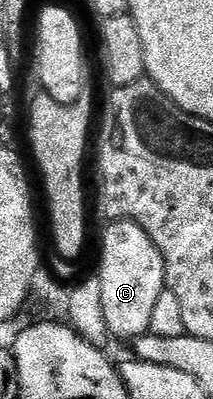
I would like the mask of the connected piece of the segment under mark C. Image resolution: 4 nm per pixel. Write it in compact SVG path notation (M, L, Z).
M116 220L103 232L103 253L99 256L97 283L101 292L101 310L108 333L119 340L133 342L138 336L150 333L149 318L153 305L167 286L165 262L153 242L132 220Z

